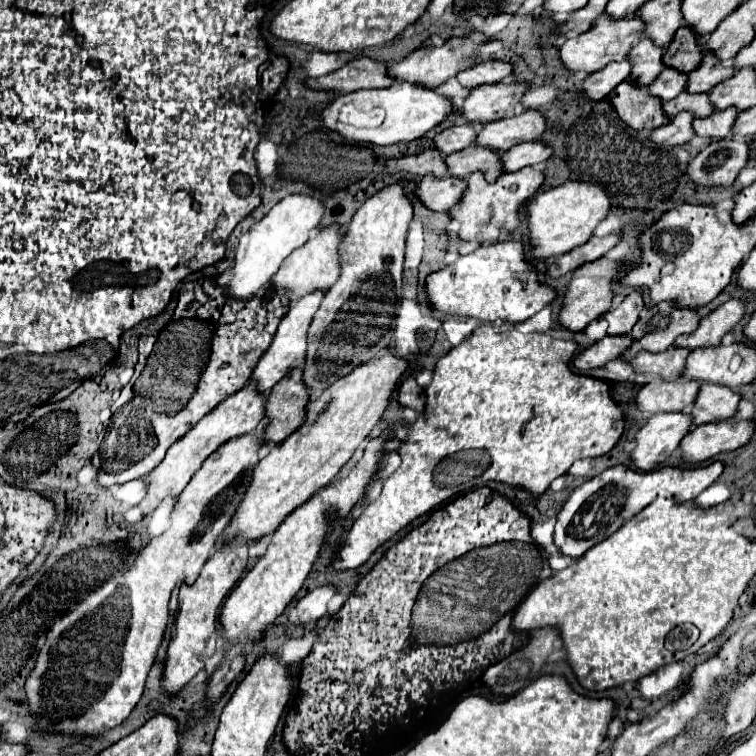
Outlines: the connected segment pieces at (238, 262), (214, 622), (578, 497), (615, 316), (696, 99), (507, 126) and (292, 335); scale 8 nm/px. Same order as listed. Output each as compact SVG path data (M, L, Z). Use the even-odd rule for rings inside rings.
M293 193L281 199L259 223L255 223L247 233L243 233L237 253L235 253L235 277L229 281L229 295L235 299L251 299L261 287L265 287L277 273L281 263L301 247L313 229L321 225L325 213L323 199L305 193Z
M233 537L231 541L219 545L209 561L205 563L205 569L197 577L193 585L179 587L179 611L177 621L171 633L171 643L167 649L167 663L165 663L165 679L163 689L169 693L177 693L187 681L191 681L203 667L205 659L213 655L215 651L215 637L219 631L219 607L223 605L225 597L233 591L233 587L239 583L243 573L247 571L249 563L249 547L257 545L259 541L245 541L241 537Z
M713 461L707 467L705 465L685 467L685 469L661 467L655 471L639 471L623 463L617 463L605 469L601 475L595 475L593 479L585 481L571 493L565 509L557 517L555 545L561 547L563 555L579 557L585 551L589 551L593 545L611 537L617 529L621 529L623 523L627 523L631 517L643 511L659 495L673 495L681 503L691 501L699 493L703 493L711 483L715 483L721 477L721 473L723 473L721 461Z
M639 289L631 291L617 309L607 311L603 315L609 321L607 333L609 335L627 335L633 329L633 325L637 323L637 317L639 317L643 307L645 307L643 291L639 291Z
M681 93L671 101L663 103L665 113L669 113L671 117L675 117L681 111L691 111L695 117L707 117L709 113L713 113L713 103L709 99L709 93Z
M527 109L521 115L485 123L475 143L497 151L507 151L517 143L541 139L547 129L547 117L541 111Z
M321 289L317 291L311 291L307 293L305 297L301 297L299 301L295 301L295 305L289 309L289 313L281 319L281 325L275 333L275 339L271 343L271 347L265 351L265 355L261 357L261 361L257 363L257 367L253 369L253 377L259 385L261 391L269 393L271 387L281 381L291 369L295 367L303 367L305 365L305 355L307 355L307 331L309 331L309 325L313 321L313 315L319 311L319 305L323 301L325 293Z

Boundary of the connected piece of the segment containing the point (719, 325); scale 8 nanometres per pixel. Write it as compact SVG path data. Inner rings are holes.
M729 299L727 303L719 305L713 313L701 319L699 327L693 333L677 337L673 345L683 345L687 349L697 349L705 345L719 345L723 335L731 331L745 315L747 301L745 299Z

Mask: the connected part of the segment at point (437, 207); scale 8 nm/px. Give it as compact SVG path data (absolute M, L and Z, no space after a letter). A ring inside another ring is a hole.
M425 175L421 179L419 187L415 189L415 195L433 211L447 211L455 207L461 201L461 195L467 189L467 181L459 177L445 177L437 179L435 175Z

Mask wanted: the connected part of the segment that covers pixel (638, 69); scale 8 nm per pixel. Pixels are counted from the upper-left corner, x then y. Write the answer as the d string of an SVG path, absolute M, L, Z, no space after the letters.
M643 37L629 53L629 59L633 61L633 73L631 77L641 81L641 85L649 85L659 77L659 73L667 67L663 63L663 55L667 51L667 45L655 45L653 39Z

